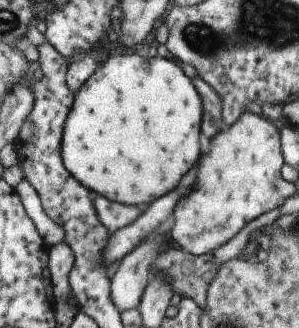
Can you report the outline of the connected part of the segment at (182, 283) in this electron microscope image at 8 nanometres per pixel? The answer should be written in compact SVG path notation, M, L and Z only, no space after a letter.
M264 213L261 217L248 223L248 225L244 225L244 228L240 229L240 232L236 233L230 241L226 241L224 245L218 247L218 249L214 249L212 253L206 253L206 255L196 256L186 253L182 251L182 249L171 248L168 249L168 253L160 253L160 257L154 259L154 261L150 263L150 267L148 267L147 281L152 281L156 273L162 273L164 279L170 281L172 295L179 294L180 297L186 297L186 299L194 301L198 308L204 307L204 309L206 309L206 305L204 305L204 299L206 299L206 287L208 287L208 283L212 281L212 277L216 275L216 271L218 271L220 265L228 261L228 259L239 257L241 254L240 251L242 251L242 249L249 243L250 239L254 237L253 234L260 227L264 226L264 223L272 224L274 215L276 215L276 213L270 213L270 215Z

